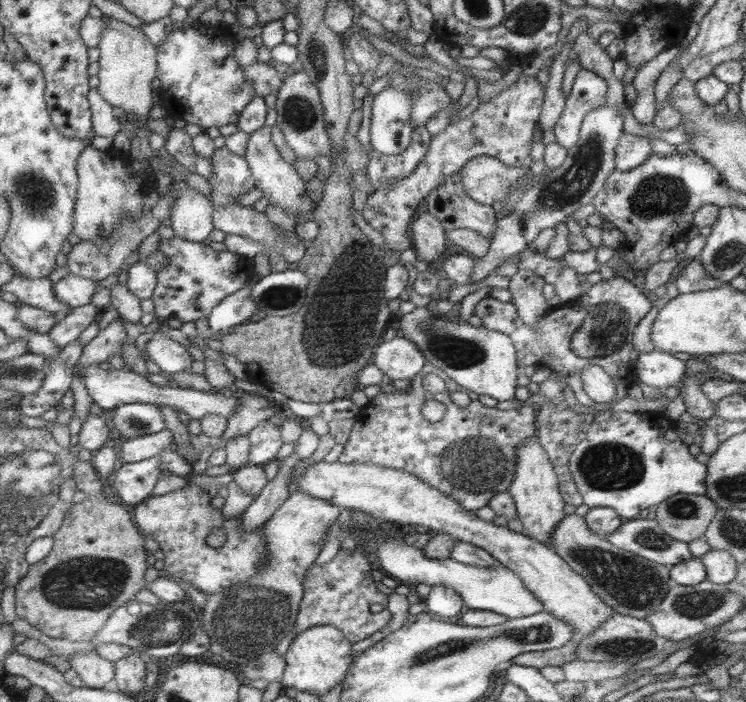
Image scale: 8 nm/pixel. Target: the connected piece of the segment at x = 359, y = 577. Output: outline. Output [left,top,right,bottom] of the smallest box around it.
[293,548,390,643]

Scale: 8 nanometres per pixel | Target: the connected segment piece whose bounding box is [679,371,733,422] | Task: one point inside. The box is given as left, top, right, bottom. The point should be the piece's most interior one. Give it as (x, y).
(696, 403)

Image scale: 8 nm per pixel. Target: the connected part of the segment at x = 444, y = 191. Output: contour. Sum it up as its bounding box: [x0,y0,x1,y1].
[423,173,499,239]

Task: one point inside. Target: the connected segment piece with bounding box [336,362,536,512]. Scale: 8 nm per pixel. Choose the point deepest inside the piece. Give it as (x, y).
(469, 455)

